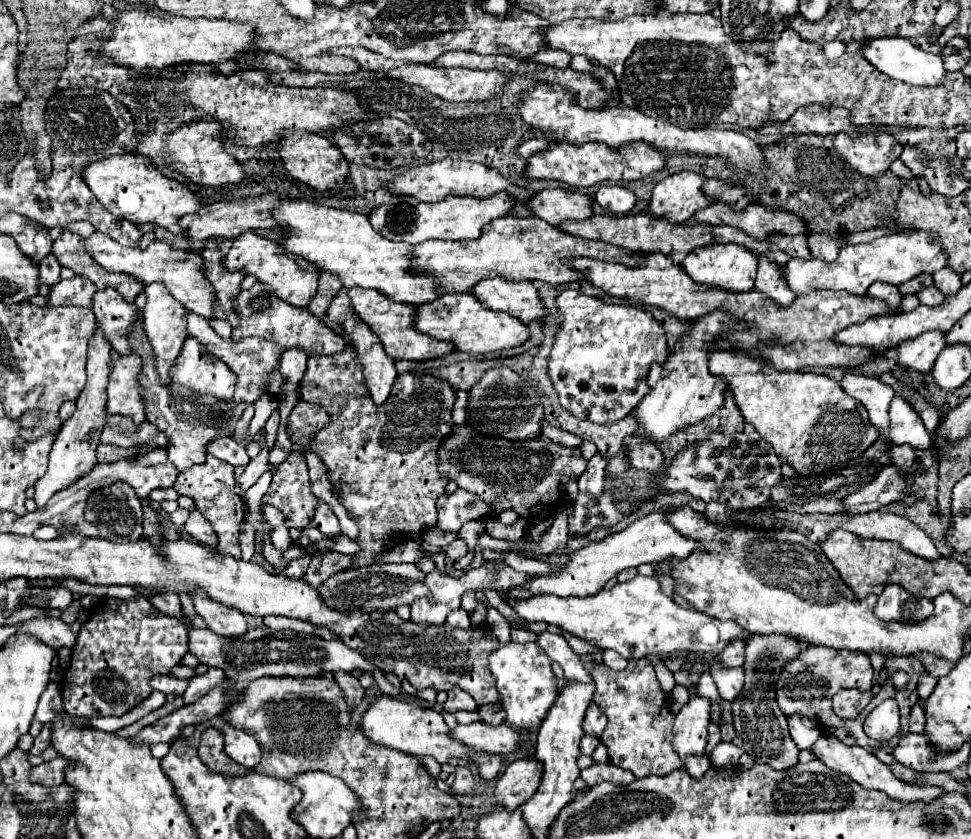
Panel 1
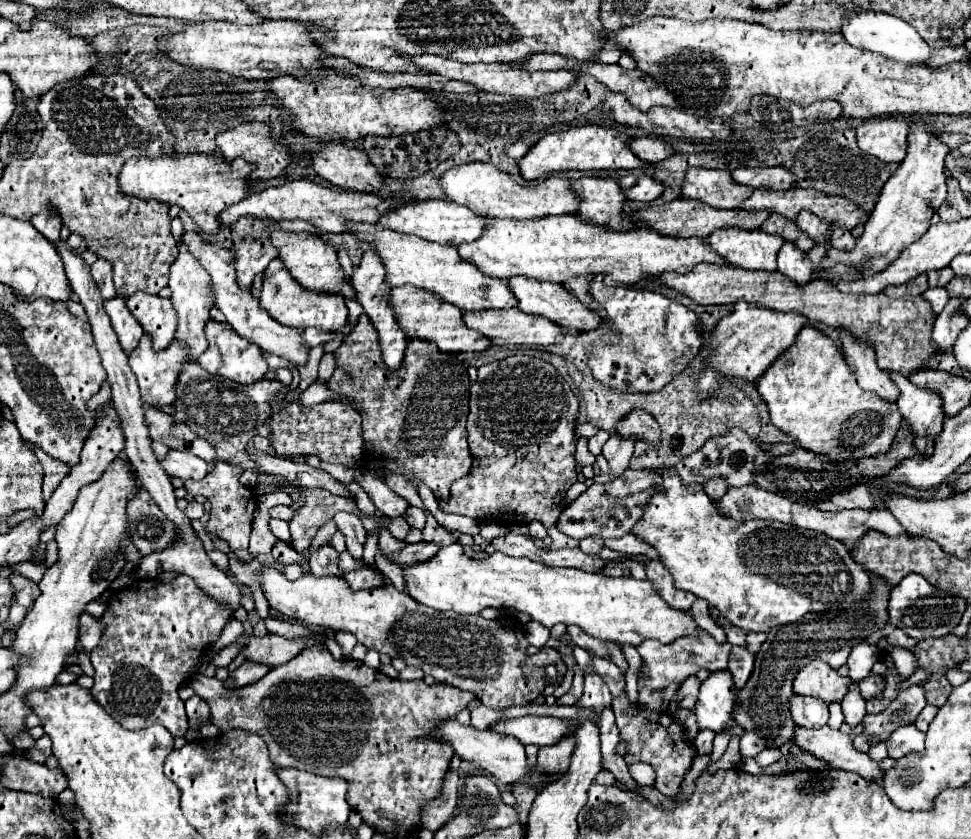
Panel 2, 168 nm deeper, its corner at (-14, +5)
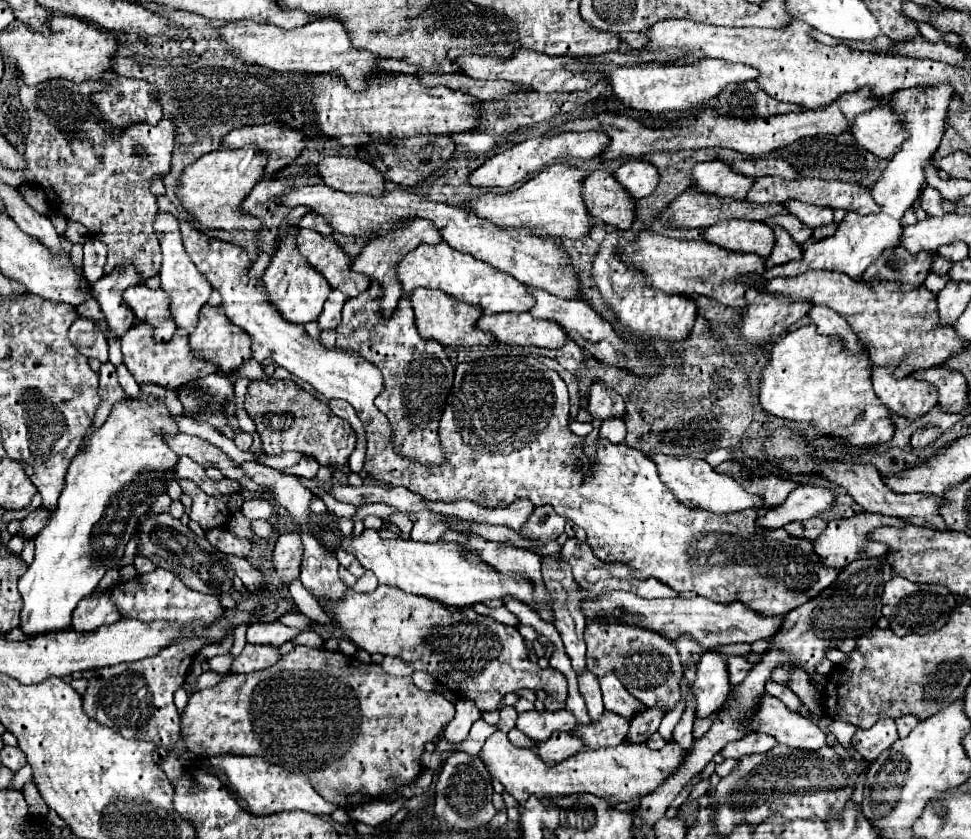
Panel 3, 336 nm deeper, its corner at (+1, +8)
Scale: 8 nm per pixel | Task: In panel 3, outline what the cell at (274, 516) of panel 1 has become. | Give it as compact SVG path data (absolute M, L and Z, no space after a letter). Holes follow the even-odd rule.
M255 497L255 499L247 499L241 507L241 513L247 517L247 519L271 519L275 517L275 507L271 501L267 499L261 499L261 497Z

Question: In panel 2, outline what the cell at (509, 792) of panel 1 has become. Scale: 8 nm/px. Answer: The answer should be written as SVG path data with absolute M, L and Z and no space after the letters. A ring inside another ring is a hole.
M568 734L558 744L540 748L538 766L548 774L566 774L574 746L576 746L576 738L572 734Z

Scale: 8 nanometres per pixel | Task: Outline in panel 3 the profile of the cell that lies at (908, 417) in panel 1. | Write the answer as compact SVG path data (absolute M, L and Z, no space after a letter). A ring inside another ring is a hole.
M873 367L871 379L881 403L901 417L919 419L937 403L933 385L913 377L895 379L887 367Z

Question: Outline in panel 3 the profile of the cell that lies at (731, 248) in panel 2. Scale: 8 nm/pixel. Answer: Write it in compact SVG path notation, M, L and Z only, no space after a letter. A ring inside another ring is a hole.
M743 219L717 221L709 229L705 229L703 235L707 243L713 243L727 251L755 253L761 259L769 257L775 243L771 227L765 227L759 221L743 221Z

